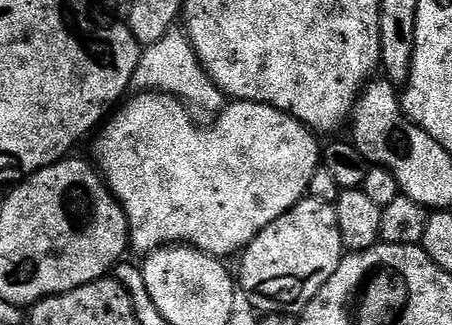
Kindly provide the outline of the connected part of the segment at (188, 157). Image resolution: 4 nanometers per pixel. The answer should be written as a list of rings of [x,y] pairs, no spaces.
[[[140,92],[136,96],[93,139],[93,161],[126,216],[128,246],[133,253],[145,256],[163,246],[181,244],[222,260],[225,254],[245,250],[268,224],[307,197],[312,176],[320,169],[320,142],[313,130],[290,114],[263,102],[234,100],[211,121],[215,122],[210,130],[201,130],[187,105],[170,94]]]

